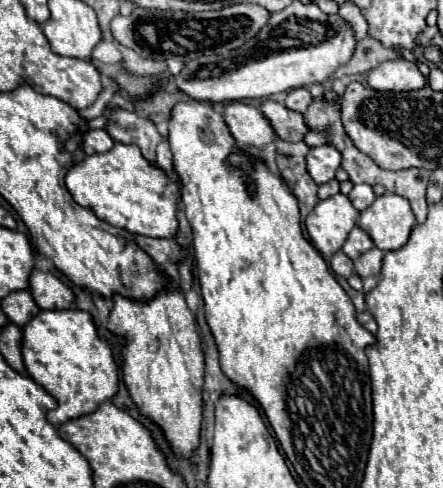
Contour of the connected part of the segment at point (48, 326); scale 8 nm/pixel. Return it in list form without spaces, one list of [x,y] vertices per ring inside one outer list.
[[[63,309],[63,311],[39,311],[23,327],[23,361],[29,377],[33,377],[45,391],[57,399],[57,409],[47,411],[47,421],[59,425],[63,421],[93,413],[103,401],[109,401],[117,393],[117,365],[113,361],[111,347],[97,335],[93,317],[81,309]]]

